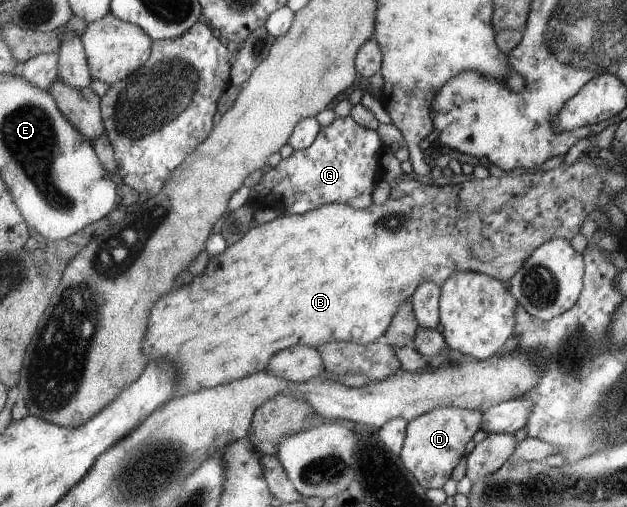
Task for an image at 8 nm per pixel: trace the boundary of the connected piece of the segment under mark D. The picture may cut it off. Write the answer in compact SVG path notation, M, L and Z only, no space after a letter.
M441 407L407 423L404 445L399 455L405 468L424 489L442 488L452 478L452 472L465 456L465 444L481 429L482 416L480 410Z

